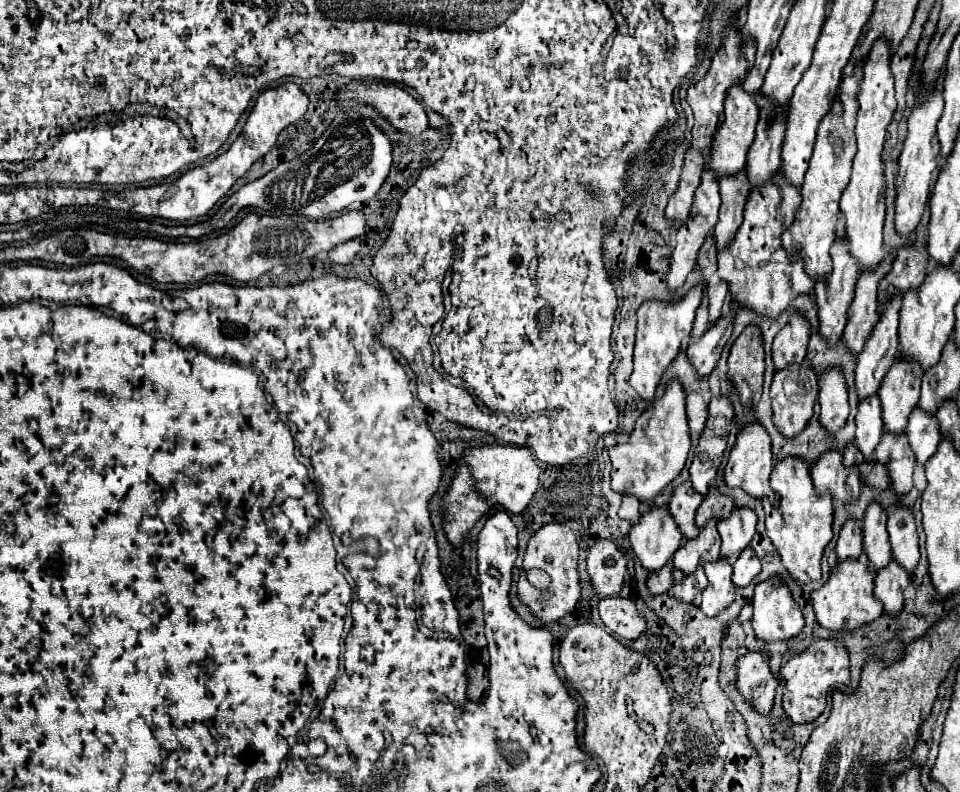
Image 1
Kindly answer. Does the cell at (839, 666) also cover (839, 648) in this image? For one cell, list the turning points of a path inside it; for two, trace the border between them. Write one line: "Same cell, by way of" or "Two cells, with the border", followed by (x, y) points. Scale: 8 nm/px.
Same cell, by way of (840, 657)

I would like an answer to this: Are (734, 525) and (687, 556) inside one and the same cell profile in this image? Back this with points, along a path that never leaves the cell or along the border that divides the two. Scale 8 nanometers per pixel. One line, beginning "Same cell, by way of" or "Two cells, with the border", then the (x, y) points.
Two cells, with the border (716, 521), (716, 527), (722, 540), (720, 557)

